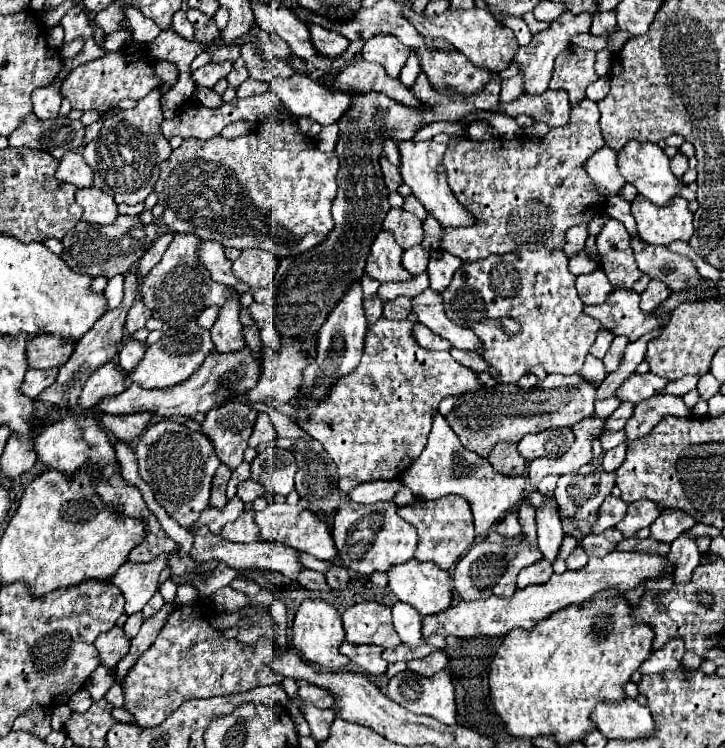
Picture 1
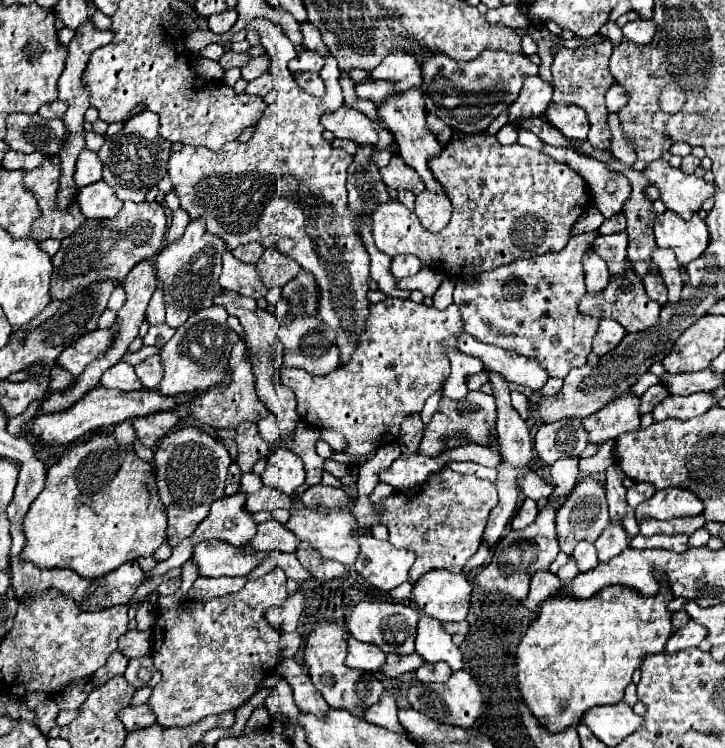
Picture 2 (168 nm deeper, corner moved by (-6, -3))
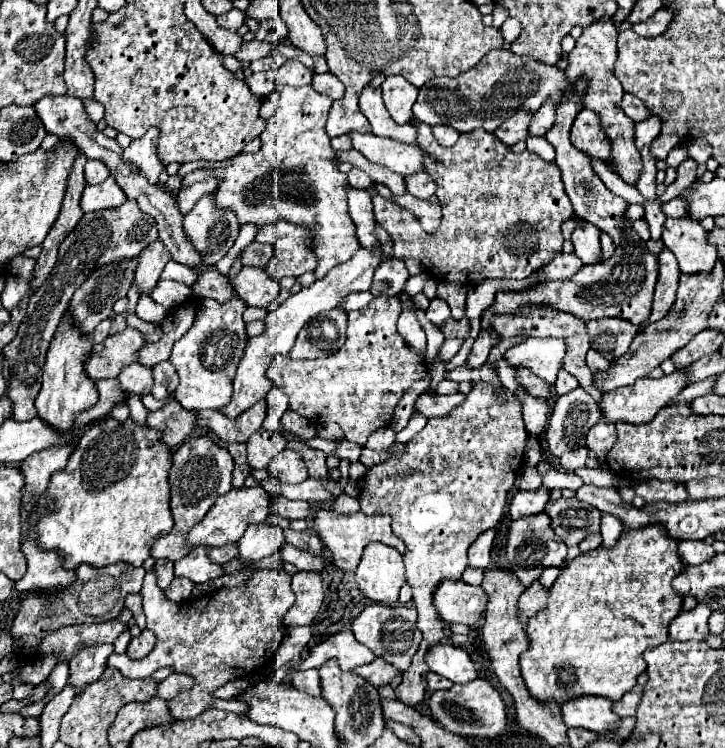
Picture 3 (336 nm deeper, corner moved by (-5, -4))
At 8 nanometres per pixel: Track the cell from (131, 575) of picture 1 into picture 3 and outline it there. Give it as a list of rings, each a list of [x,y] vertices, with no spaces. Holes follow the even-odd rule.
[[[256,486],[256,488],[232,488],[226,496],[220,496],[214,506],[208,510],[208,514],[188,532],[186,538],[186,546],[226,546],[226,544],[234,544],[238,542],[238,538],[242,538],[242,534],[246,532],[246,528],[250,524],[260,524],[264,522],[268,516],[268,494],[264,488]]]

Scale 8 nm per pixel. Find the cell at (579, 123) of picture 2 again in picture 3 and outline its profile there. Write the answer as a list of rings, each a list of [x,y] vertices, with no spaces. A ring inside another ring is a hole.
[[[582,110],[576,116],[572,124],[572,144],[592,158],[604,162],[606,158],[610,158],[610,144],[606,142],[606,134],[602,134],[598,114],[594,114],[592,110]]]

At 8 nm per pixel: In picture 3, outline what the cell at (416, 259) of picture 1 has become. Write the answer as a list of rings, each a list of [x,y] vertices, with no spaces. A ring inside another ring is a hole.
[[[390,258],[378,266],[374,274],[374,286],[370,288],[370,292],[374,296],[396,296],[404,290],[408,276],[410,274],[404,260]]]

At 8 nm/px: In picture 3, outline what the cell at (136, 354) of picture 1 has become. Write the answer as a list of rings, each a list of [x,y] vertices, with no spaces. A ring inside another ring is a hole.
[[[160,362],[160,364],[152,366],[152,378],[154,378],[152,396],[158,400],[170,396],[174,392],[174,388],[178,386],[178,374],[170,362]]]

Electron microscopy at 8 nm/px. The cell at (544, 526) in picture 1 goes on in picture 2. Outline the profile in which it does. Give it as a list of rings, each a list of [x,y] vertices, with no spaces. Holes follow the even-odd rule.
[[[567,457],[567,459],[559,459],[551,465],[551,479],[555,483],[555,493],[551,495],[553,499],[563,497],[565,493],[569,493],[577,481],[579,481],[579,457]]]

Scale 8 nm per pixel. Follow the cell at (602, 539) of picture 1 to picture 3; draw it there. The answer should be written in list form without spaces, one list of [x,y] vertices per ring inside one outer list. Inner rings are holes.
[[[612,514],[602,516],[600,534],[602,534],[602,546],[604,548],[612,548],[618,542],[618,538],[622,536],[622,532],[624,532],[624,524],[616,516],[612,516]]]

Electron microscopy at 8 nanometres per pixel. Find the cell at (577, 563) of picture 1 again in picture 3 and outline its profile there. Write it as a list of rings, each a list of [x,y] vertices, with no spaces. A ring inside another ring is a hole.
[[[590,534],[580,542],[580,552],[592,552],[592,550],[600,548],[600,544],[602,544],[600,534]]]

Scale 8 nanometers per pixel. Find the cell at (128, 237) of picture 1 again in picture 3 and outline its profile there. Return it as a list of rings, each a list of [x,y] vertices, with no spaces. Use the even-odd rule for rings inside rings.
[[[126,200],[122,206],[114,210],[84,214],[82,220],[76,224],[76,228],[70,232],[70,236],[60,244],[56,266],[52,268],[44,284],[36,288],[34,294],[30,296],[26,318],[22,320],[16,338],[4,346],[6,362],[10,366],[8,396],[14,406],[14,414],[12,414],[14,420],[22,422],[38,414],[34,400],[40,392],[44,358],[74,290],[78,290],[82,282],[100,266],[106,266],[116,260],[132,260],[154,240],[158,240],[158,228],[154,218],[142,214],[134,200]]]

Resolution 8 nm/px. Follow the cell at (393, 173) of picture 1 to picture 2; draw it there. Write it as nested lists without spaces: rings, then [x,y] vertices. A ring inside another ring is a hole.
[[[397,155],[379,173],[381,173],[383,183],[391,189],[409,189],[415,195],[419,195],[423,191],[423,179]]]

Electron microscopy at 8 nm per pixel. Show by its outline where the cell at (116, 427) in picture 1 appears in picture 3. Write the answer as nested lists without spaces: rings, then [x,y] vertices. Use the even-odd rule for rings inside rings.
[[[170,402],[156,412],[148,412],[148,426],[162,432],[162,442],[168,448],[180,446],[186,438],[192,436],[196,426],[196,416],[190,410],[178,406],[178,402]]]

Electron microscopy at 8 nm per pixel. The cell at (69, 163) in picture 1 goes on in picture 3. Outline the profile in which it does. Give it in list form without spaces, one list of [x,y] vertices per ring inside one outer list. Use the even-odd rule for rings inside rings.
[[[88,160],[84,166],[84,176],[86,176],[86,184],[100,184],[110,176],[110,170],[104,162]]]

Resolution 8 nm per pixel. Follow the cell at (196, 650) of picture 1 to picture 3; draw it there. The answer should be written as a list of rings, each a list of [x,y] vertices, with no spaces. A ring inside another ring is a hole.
[[[284,568],[258,570],[258,574],[254,574],[246,586],[238,586],[238,590],[204,594],[180,604],[164,598],[156,584],[154,570],[150,570],[144,576],[140,594],[144,598],[144,614],[148,618],[146,628],[156,634],[156,646],[146,658],[140,660],[131,660],[126,654],[110,654],[108,666],[132,679],[150,676],[154,670],[166,666],[176,674],[188,674],[194,678],[192,688],[168,700],[168,710],[174,720],[192,720],[210,710],[216,700],[214,690],[230,680],[248,676],[258,662],[264,662],[264,656],[270,664],[282,642],[282,618],[294,604],[290,576]]]

